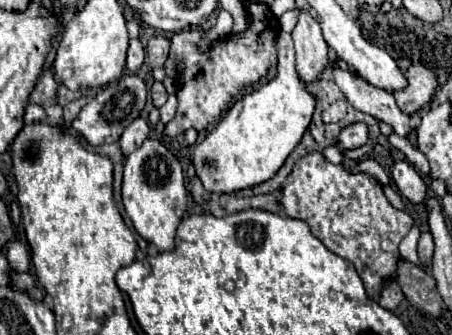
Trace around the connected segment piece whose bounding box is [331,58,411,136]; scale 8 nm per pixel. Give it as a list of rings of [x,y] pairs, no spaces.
[[[331,58],[331,70],[333,70],[335,84],[345,94],[345,98],[351,102],[353,108],[357,108],[365,114],[371,114],[373,118],[379,118],[381,122],[391,124],[399,136],[409,136],[409,132],[411,132],[409,116],[405,116],[397,108],[391,92],[371,86],[367,80],[363,80],[351,68],[341,68],[337,58]]]

